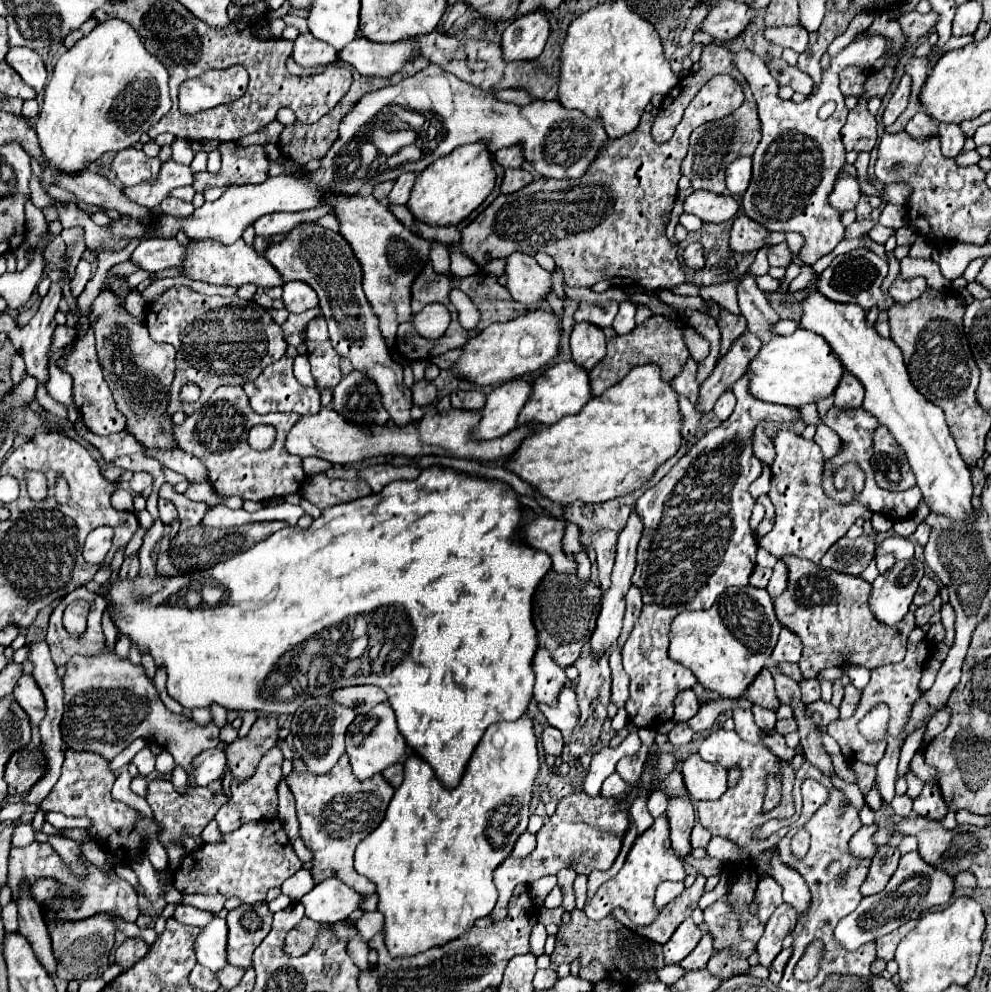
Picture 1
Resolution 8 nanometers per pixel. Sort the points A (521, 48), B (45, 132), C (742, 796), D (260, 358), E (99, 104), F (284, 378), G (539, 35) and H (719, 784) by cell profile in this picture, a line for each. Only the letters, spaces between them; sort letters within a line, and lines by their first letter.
A G
B E
C
D
F
H

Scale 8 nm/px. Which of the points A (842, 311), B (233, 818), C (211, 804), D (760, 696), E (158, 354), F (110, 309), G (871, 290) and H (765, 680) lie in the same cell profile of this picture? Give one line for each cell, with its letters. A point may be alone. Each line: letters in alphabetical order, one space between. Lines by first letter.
A
B
C
D H
E F
G

